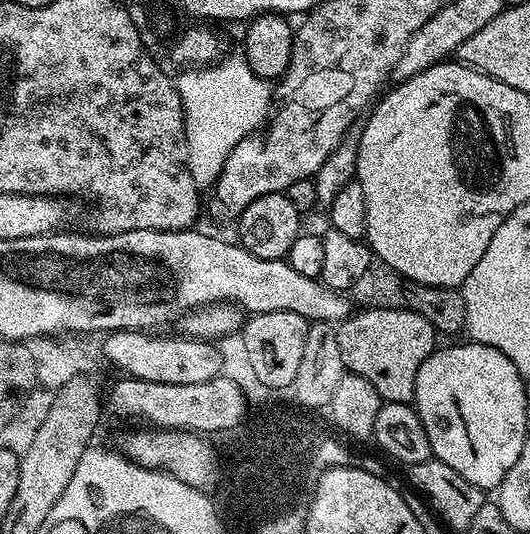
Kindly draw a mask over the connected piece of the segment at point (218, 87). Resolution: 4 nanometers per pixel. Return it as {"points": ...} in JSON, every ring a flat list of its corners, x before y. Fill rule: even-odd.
{"points":[[244,58,219,62,214,62,214,67,205,65,200,69,182,70,182,75,175,79,177,92,181,94,181,107,185,111,191,177,201,189,208,188,216,180,231,149,235,149,239,141,250,138,256,132,253,130,257,126,260,128,271,115,270,84,260,79]]}

